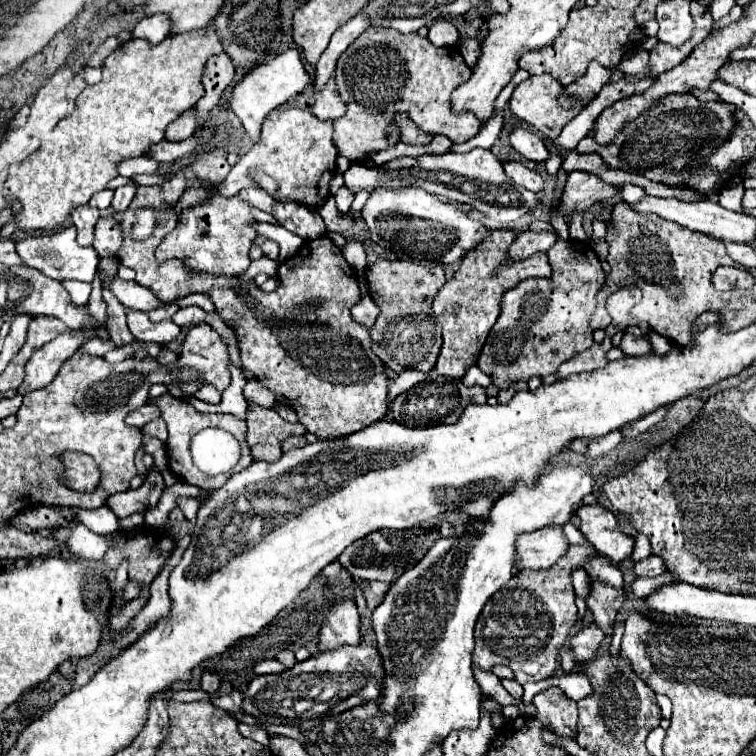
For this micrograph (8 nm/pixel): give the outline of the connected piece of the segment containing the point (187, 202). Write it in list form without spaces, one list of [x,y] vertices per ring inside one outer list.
[[[189,187],[183,192],[183,196],[177,200],[177,208],[187,208],[200,204],[205,200],[205,188]]]

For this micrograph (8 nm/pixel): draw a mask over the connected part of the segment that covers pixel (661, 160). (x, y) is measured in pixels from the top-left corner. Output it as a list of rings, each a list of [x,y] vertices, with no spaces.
[[[673,94],[667,96],[653,110],[643,112],[637,120],[627,124],[609,146],[599,146],[593,138],[587,136],[577,144],[575,150],[579,154],[595,152],[603,158],[607,166],[641,174],[653,182],[661,182],[661,184],[671,184],[671,180],[679,184],[687,182],[691,188],[711,194],[715,190],[715,184],[721,182],[721,178],[709,168],[693,172],[689,168],[689,162],[693,162],[693,158],[705,158],[713,154],[713,150],[727,140],[729,132],[735,126],[733,112],[735,106],[727,102],[701,102],[691,94]]]

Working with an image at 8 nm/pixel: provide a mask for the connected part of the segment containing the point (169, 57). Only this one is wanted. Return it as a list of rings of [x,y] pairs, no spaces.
[[[213,26],[209,30],[171,34],[157,46],[149,46],[147,40],[133,38],[121,44],[115,52],[111,52],[101,66],[103,70],[101,82],[87,86],[81,92],[81,98],[77,98],[77,110],[73,110],[73,114],[63,118],[53,128],[53,132],[49,132],[41,140],[41,146],[29,158],[25,158],[17,168],[9,172],[5,184],[9,188],[9,202],[19,200],[23,204],[23,210],[17,216],[19,230],[21,232],[53,230],[55,226],[61,226],[69,218],[75,206],[87,204],[95,192],[107,188],[107,182],[117,176],[117,164],[123,158],[141,156],[149,146],[161,142],[167,124],[171,124],[177,116],[181,116],[183,110],[193,108],[197,100],[203,96],[203,86],[201,86],[203,66],[213,54],[219,52],[223,52],[223,46]]]

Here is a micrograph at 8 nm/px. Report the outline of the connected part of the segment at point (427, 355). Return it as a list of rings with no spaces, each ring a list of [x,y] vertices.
[[[381,260],[375,262],[373,266],[369,266],[365,270],[365,278],[367,278],[367,288],[371,298],[375,300],[375,304],[381,308],[375,326],[369,330],[371,338],[373,338],[373,350],[375,354],[383,360],[383,364],[393,370],[393,372],[403,372],[403,370],[419,370],[419,372],[431,372],[439,350],[441,350],[441,326],[437,326],[437,318],[431,310],[431,302],[435,298],[435,294],[441,290],[441,286],[447,282],[445,278],[445,270],[441,264],[437,262],[411,262],[411,260]]]

